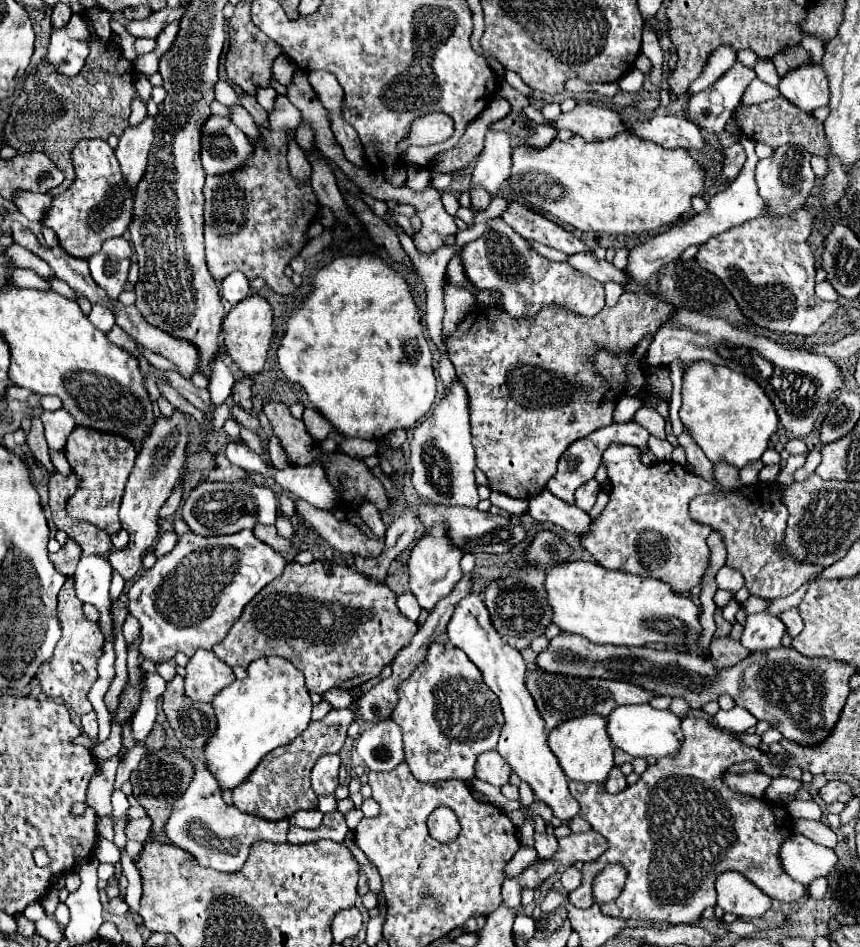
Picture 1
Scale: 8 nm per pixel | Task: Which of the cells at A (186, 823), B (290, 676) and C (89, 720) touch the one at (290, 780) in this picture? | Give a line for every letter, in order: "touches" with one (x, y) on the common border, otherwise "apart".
A: touches (257, 815)
B: touches (267, 754)
C: apart

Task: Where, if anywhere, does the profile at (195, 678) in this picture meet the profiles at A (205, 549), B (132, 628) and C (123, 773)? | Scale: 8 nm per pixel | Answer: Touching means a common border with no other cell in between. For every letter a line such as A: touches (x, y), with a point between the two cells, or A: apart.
A: touches (199, 649)
B: apart
C: apart

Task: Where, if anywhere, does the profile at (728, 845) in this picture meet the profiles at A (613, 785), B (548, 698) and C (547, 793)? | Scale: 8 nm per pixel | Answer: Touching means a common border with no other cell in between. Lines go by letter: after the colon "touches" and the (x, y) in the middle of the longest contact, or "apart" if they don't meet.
A: touches (612, 793)
B: apart
C: touches (573, 797)

